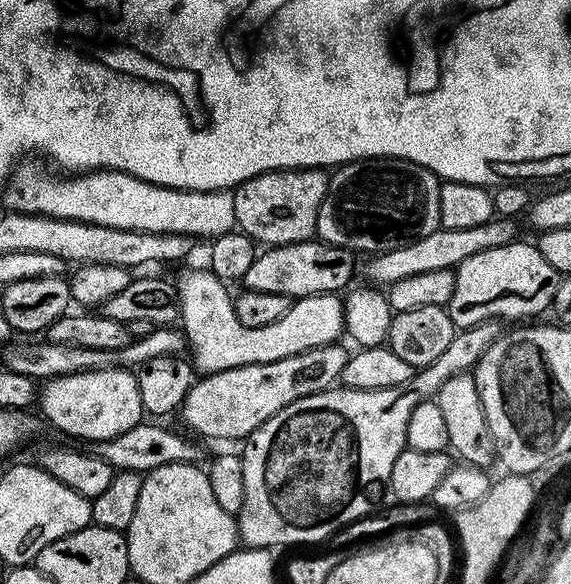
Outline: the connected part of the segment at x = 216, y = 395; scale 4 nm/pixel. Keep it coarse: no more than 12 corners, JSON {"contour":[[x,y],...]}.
{"contour":[[349,352],[201,376],[180,417],[246,439],[294,400],[329,390]]}

